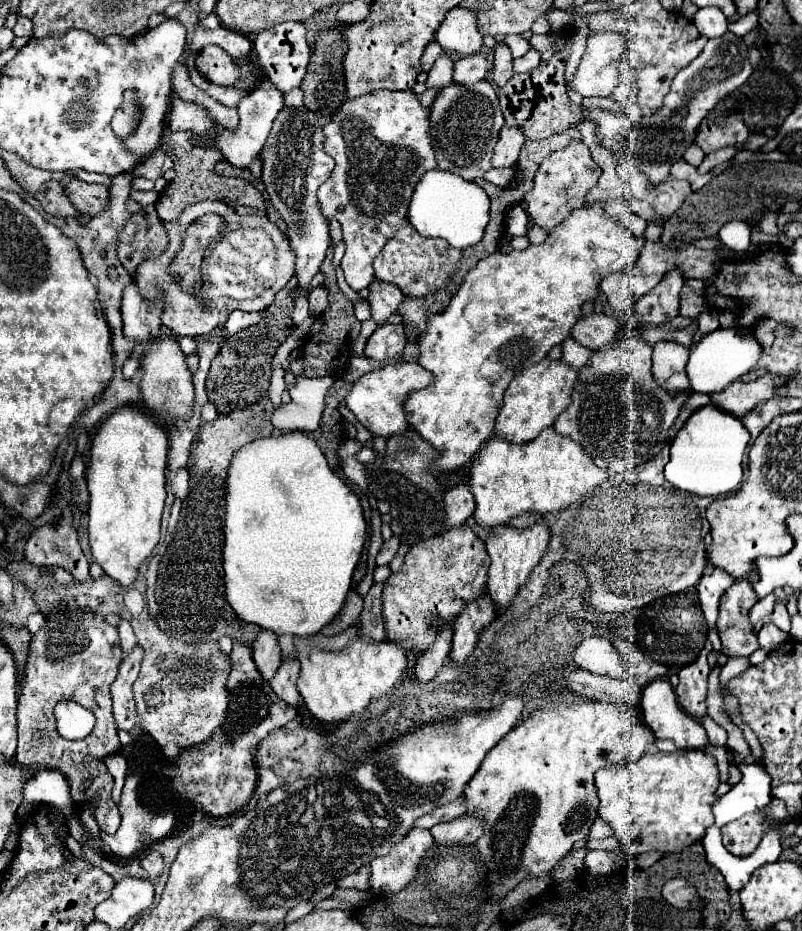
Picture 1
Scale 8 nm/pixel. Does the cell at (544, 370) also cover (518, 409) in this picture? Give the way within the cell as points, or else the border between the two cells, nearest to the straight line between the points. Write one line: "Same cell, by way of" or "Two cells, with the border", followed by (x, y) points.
Same cell, by way of (542, 390), (532, 395), (524, 403)

